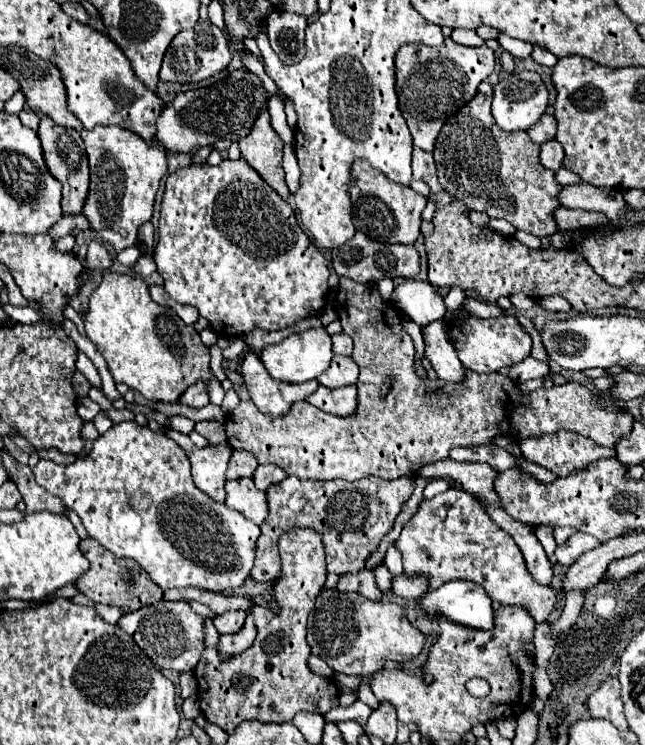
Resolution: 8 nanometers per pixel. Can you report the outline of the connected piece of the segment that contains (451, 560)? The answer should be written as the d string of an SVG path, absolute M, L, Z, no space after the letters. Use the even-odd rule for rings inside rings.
M450 488L444 494L436 494L430 500L424 500L418 508L418 512L404 524L400 538L394 542L394 546L402 552L404 560L404 572L406 574L424 574L430 580L430 590L452 582L452 580L472 580L480 584L492 600L498 600L502 604L514 604L528 610L528 614L536 622L544 622L560 604L560 594L552 586L542 586L530 578L530 572L526 570L526 562L522 558L522 552L518 550L516 542L508 532L496 526L496 522L490 520L490 516L482 510L476 498L464 490Z

